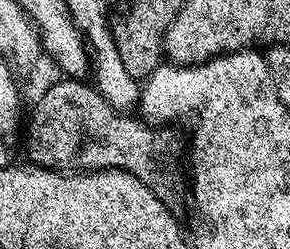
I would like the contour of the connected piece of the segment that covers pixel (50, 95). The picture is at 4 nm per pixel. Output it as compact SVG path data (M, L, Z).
M68 76L60 79L54 86L49 86L41 94L41 99L37 102L37 107L33 110L33 115L29 118L29 127L27 125L23 130L23 150L29 153L28 161L35 166L45 166L48 170L59 170L62 172L88 172L90 170L126 170L131 172L139 180L143 180L143 184L147 184L156 192L156 194L166 200L172 200L177 194L177 181L181 178L181 162L177 157L181 154L181 146L177 142L173 142L173 138L169 134L160 134L160 129L154 128L152 125L143 124L140 117L130 116L128 113L116 110L94 89L88 81L70 78Z

